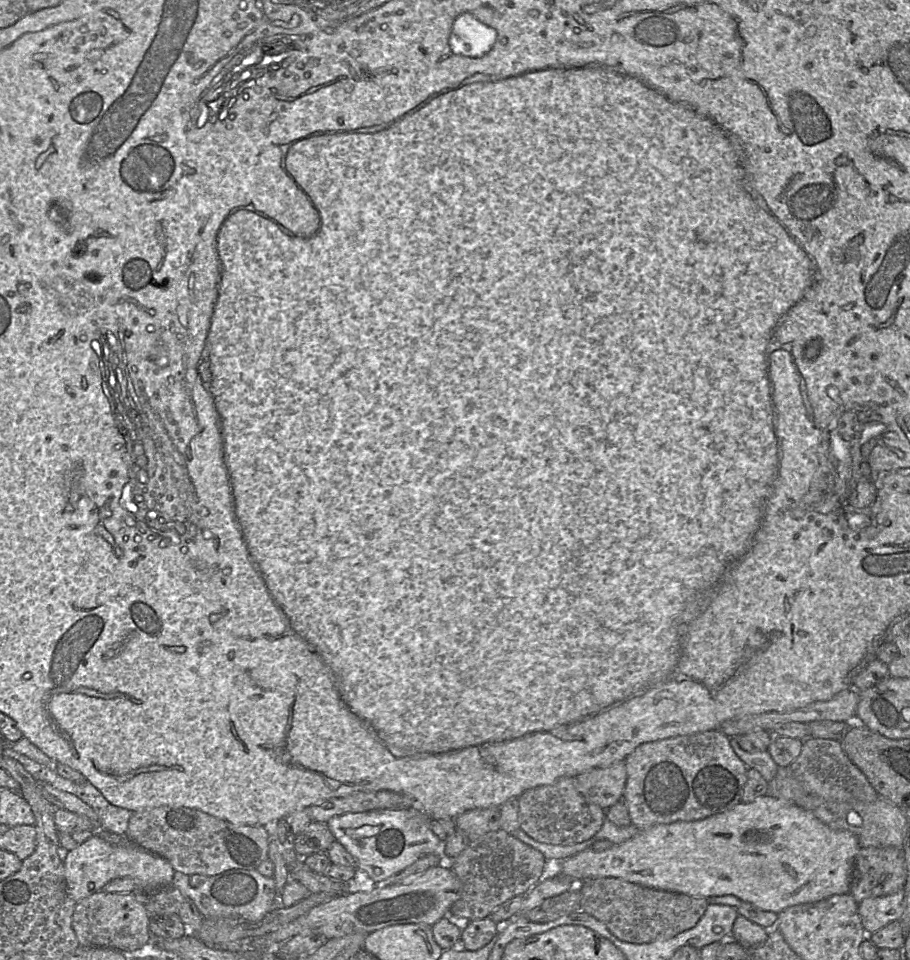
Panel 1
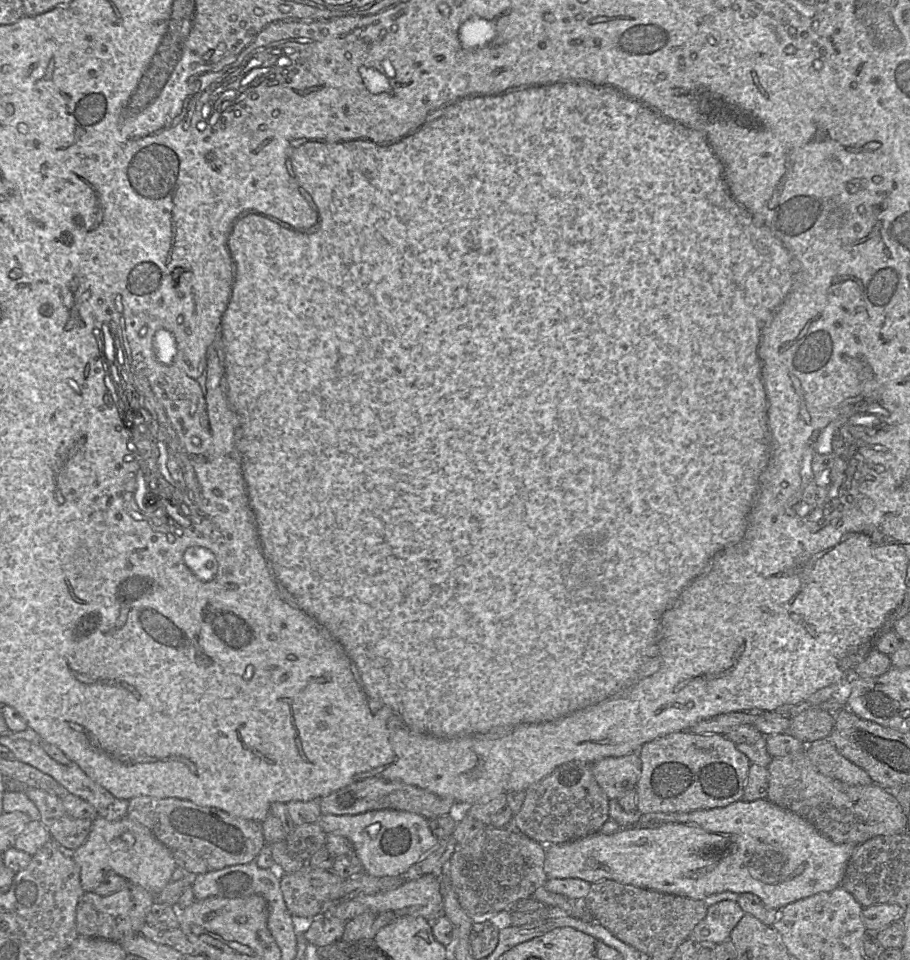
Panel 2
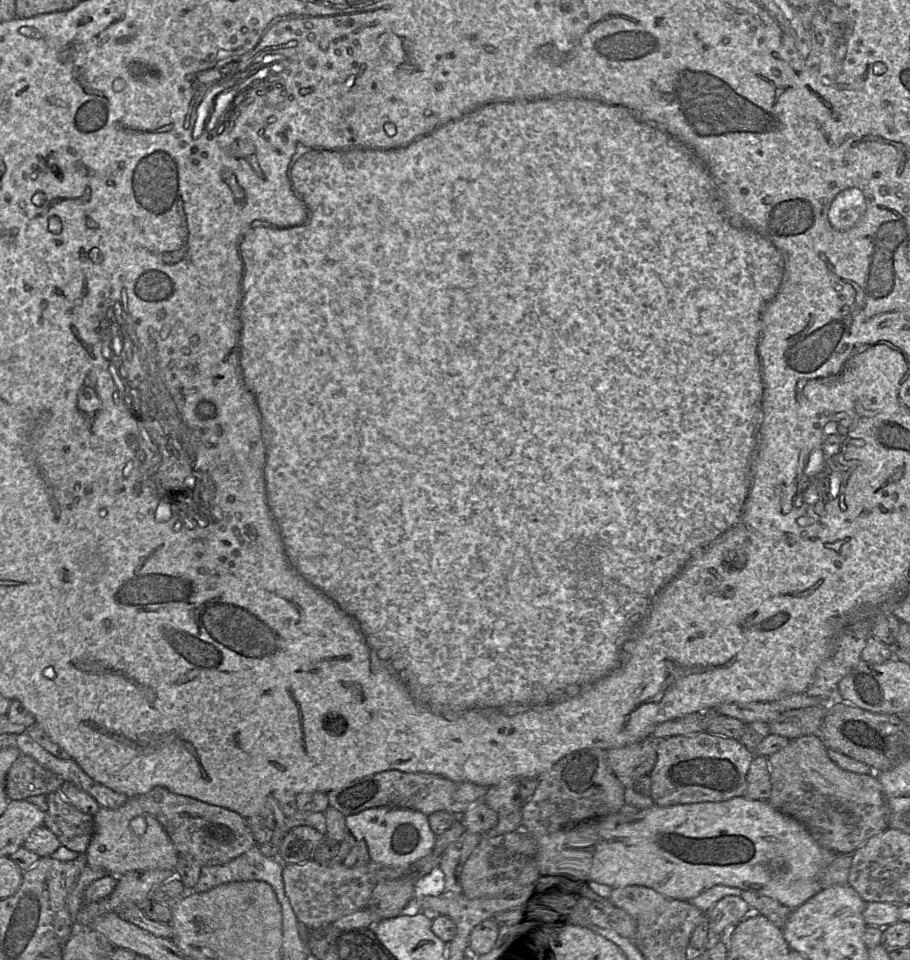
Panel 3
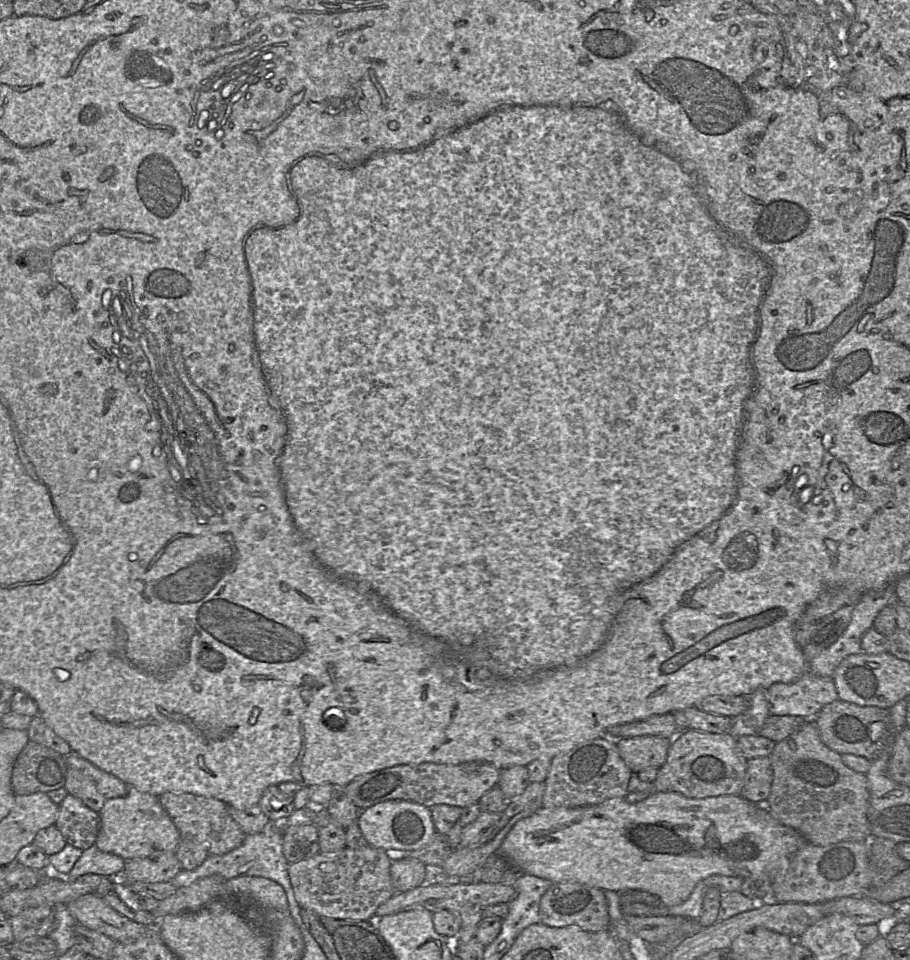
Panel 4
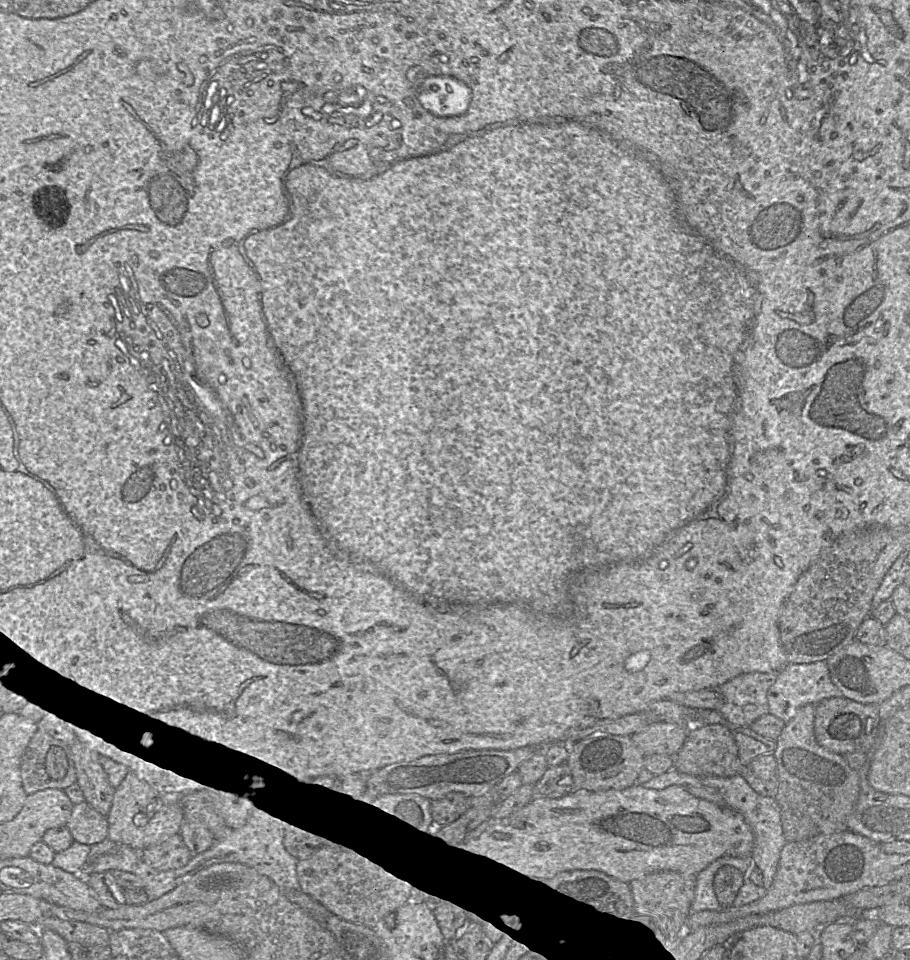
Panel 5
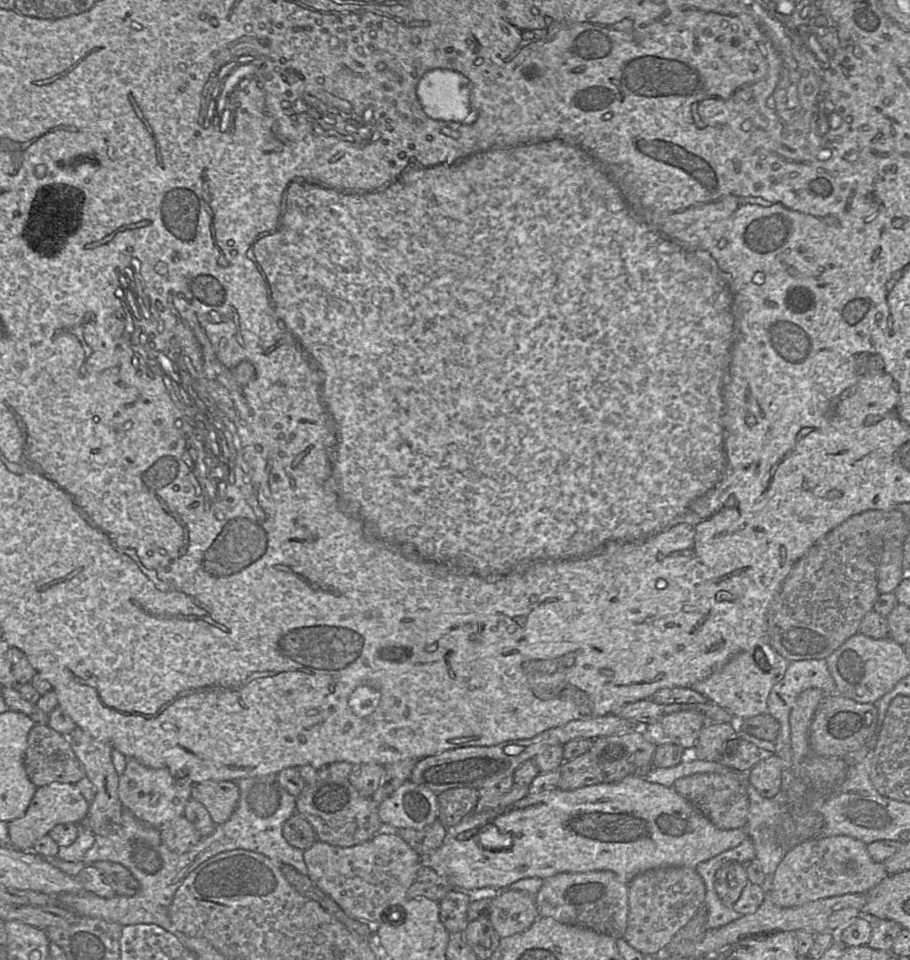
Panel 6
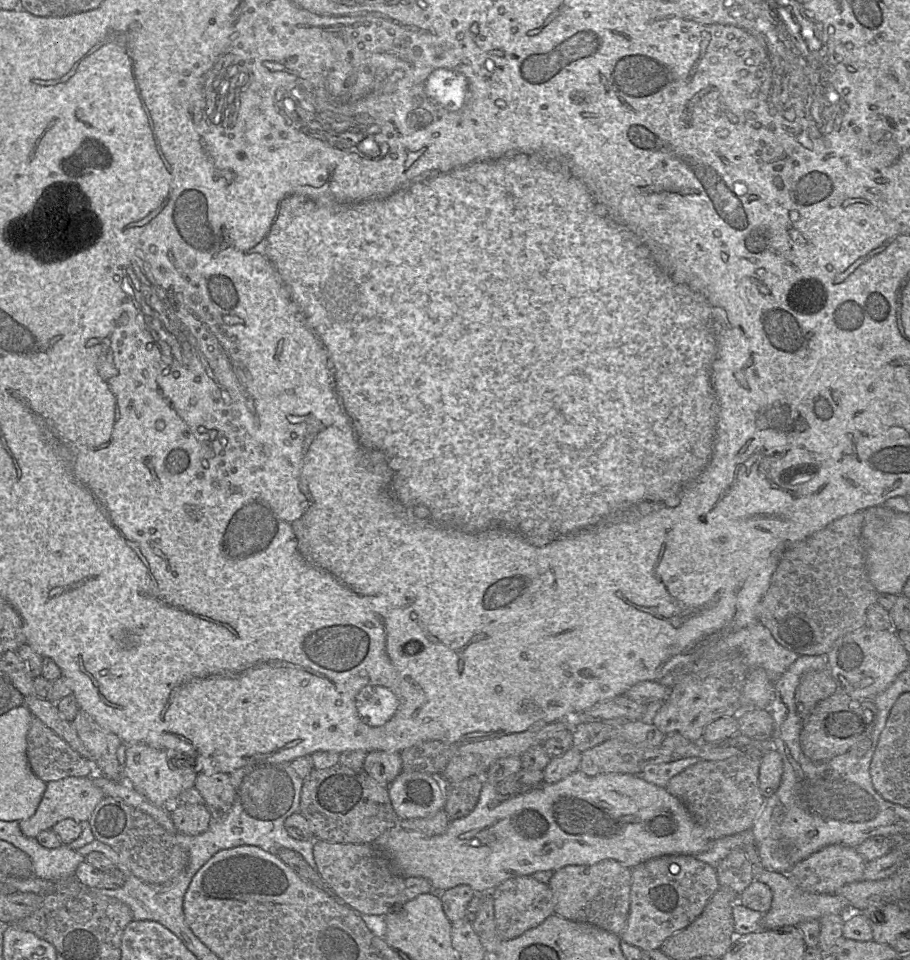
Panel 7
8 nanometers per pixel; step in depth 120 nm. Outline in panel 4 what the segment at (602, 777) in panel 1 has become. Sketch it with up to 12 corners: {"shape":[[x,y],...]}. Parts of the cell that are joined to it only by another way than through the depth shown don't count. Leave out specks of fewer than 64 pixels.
{"shape":[[637,736],[616,740],[632,773],[661,767],[672,739]]}

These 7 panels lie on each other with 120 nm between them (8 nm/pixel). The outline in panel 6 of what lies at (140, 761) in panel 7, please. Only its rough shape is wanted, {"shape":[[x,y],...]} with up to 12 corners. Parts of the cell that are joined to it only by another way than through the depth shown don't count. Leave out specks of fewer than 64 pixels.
{"shape":[[127,759],[123,808],[159,829],[183,815],[194,784]]}

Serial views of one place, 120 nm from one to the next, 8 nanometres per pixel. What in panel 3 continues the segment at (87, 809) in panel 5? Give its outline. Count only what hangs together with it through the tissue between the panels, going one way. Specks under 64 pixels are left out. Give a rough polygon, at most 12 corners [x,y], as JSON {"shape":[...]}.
{"shape":[[60,789],[47,795],[44,825],[61,845],[84,855],[94,817]]}

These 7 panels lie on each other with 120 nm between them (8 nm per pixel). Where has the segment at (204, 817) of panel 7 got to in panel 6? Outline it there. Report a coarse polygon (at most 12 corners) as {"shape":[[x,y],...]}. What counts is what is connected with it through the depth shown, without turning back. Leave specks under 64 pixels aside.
{"shape":[[184,815],[160,829],[161,840],[177,854],[202,838]]}

